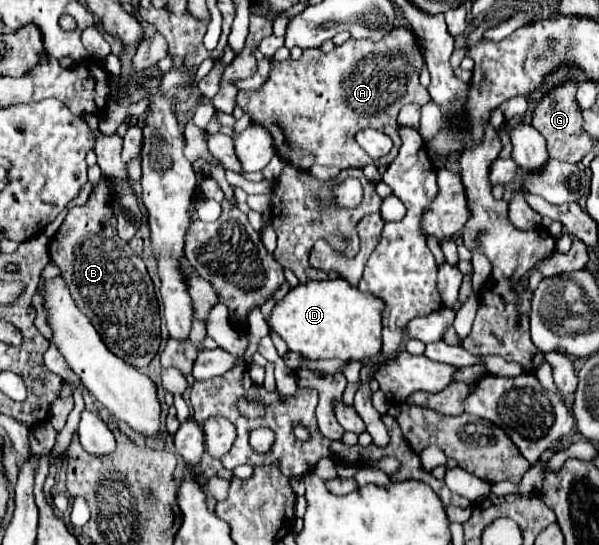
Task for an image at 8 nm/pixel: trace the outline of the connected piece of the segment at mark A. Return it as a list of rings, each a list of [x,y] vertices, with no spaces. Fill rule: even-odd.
[[[398,27],[378,43],[370,39],[364,41],[348,39],[346,43],[334,47],[334,51],[330,51],[328,55],[322,53],[320,49],[306,49],[298,61],[286,59],[282,63],[272,63],[266,83],[256,91],[238,91],[236,103],[246,115],[250,115],[252,123],[262,125],[272,135],[276,155],[304,173],[310,173],[312,165],[336,165],[341,170],[363,169],[370,163],[388,165],[392,163],[392,159],[398,155],[400,149],[400,135],[396,123],[398,111],[402,109],[402,105],[408,103],[426,105],[430,101],[428,91],[418,81],[420,67],[422,67],[422,57],[414,43],[414,35],[406,27]],[[366,127],[380,129],[394,141],[394,149],[380,161],[370,159],[354,139],[356,129],[366,129]]]

